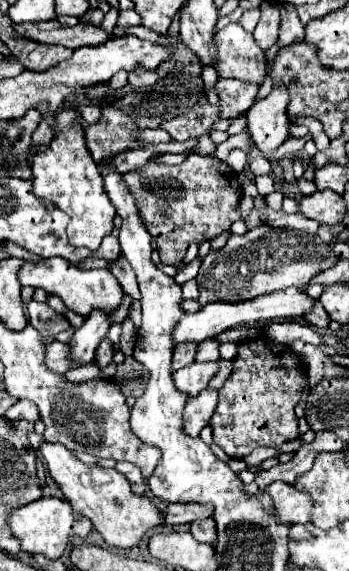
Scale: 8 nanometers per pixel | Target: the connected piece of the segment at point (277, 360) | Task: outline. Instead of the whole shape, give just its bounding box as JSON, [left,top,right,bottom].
[210,334,304,458]

